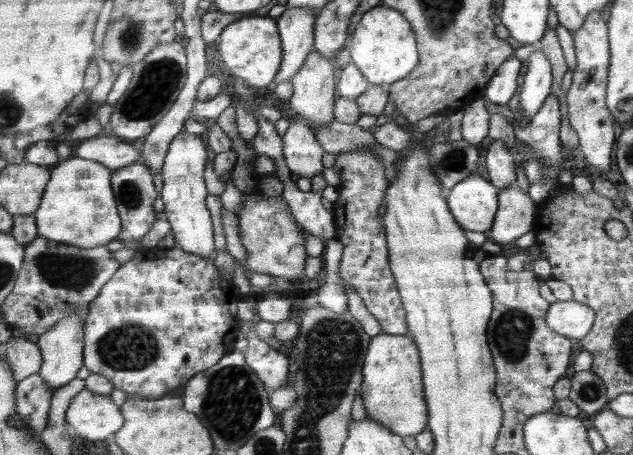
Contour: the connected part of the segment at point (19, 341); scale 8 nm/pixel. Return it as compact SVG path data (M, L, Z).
M24 337L13 338L8 342L9 362L14 370L16 380L22 382L41 372L45 355L42 354L38 342L32 342Z

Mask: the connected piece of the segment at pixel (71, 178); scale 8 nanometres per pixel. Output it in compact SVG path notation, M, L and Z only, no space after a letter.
M78 156L68 158L53 167L52 181L48 185L41 209L35 213L39 234L48 239L89 249L110 244L112 240L120 238L124 226L117 196L114 193L113 176L114 170L109 166L94 159Z

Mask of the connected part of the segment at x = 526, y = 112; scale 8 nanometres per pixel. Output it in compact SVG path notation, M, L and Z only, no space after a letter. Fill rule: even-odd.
M542 50L535 51L525 64L524 84L520 90L520 107L522 123L530 123L536 112L542 108L546 98L551 94L552 74L550 64Z

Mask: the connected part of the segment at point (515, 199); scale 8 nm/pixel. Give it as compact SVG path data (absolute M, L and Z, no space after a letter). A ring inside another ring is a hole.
M516 182L500 192L500 209L490 229L490 240L499 245L514 242L533 228L536 206Z

